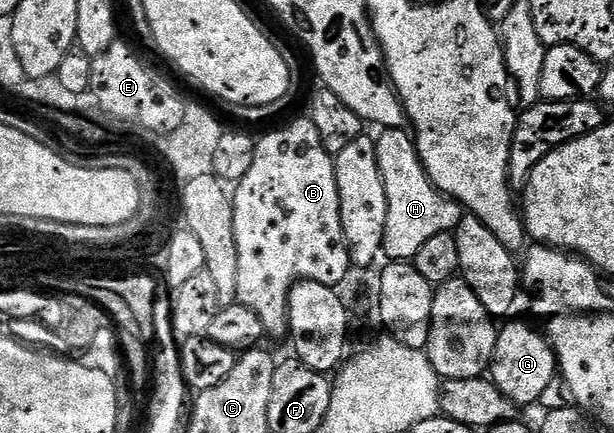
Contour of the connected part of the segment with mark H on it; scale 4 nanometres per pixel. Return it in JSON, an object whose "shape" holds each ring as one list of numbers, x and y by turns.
{"shape":[[383,128,379,134,374,137,377,170,381,170,381,182,385,182,385,202,389,202,382,255,391,262,411,262,428,238,442,232,454,233,455,227,464,218,465,209,433,186,410,131]]}

